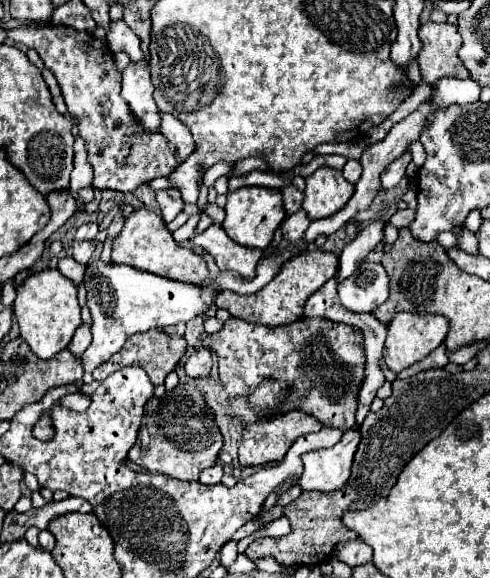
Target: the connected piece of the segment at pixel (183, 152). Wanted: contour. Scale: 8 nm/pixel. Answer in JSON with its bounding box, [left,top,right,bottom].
[159,113,193,161]

